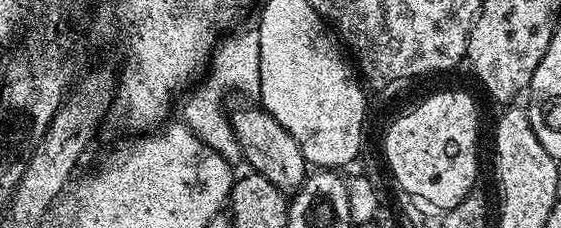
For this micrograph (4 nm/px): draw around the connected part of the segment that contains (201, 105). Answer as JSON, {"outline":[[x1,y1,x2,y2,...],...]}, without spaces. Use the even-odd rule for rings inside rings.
{"outline":[[254,24,245,25,241,29,234,28,217,44,209,62,210,73,203,85,199,86,183,105,182,122,188,129,211,149,217,151,222,158,232,165,241,159,240,145,237,143,232,129,230,116,222,111,223,89,239,91,252,99,258,98,260,91,261,49,260,33]]}

